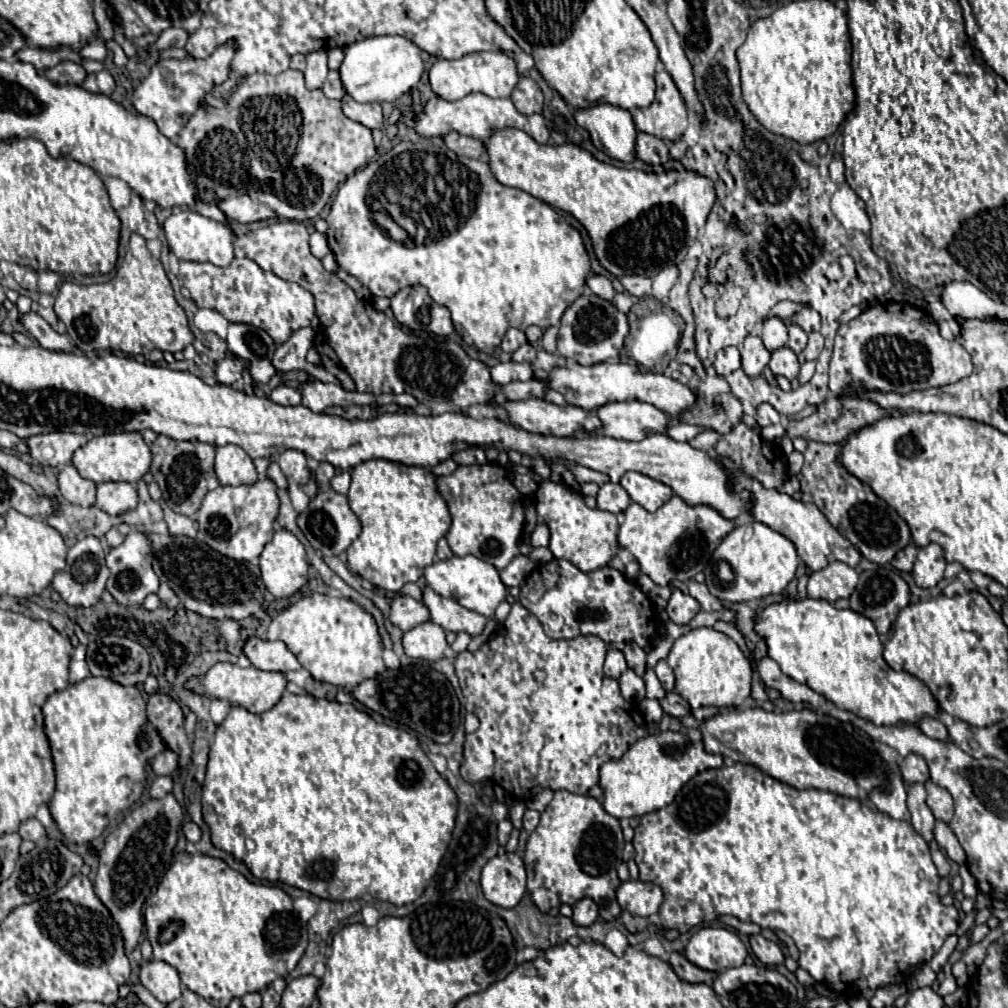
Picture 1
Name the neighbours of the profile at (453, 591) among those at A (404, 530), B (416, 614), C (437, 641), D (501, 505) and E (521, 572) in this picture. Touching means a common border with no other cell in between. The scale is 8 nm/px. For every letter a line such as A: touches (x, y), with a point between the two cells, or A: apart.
A: touches (426, 567)
B: apart
C: apart
D: touches (479, 559)
E: touches (501, 580)

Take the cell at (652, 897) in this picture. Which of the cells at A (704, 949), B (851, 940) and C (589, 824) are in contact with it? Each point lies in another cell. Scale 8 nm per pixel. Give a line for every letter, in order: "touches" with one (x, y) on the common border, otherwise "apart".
A: apart
B: touches (661, 891)
C: touches (616, 898)

